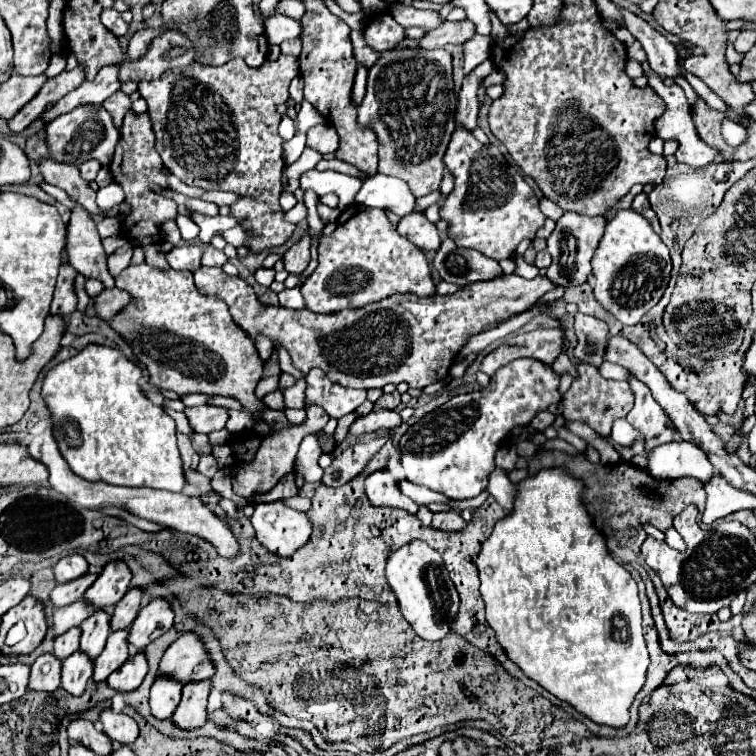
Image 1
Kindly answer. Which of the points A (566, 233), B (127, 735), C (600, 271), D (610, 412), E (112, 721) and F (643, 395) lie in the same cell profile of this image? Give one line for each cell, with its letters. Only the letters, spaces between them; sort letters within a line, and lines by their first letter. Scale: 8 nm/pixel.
A
B E
C
D
F

